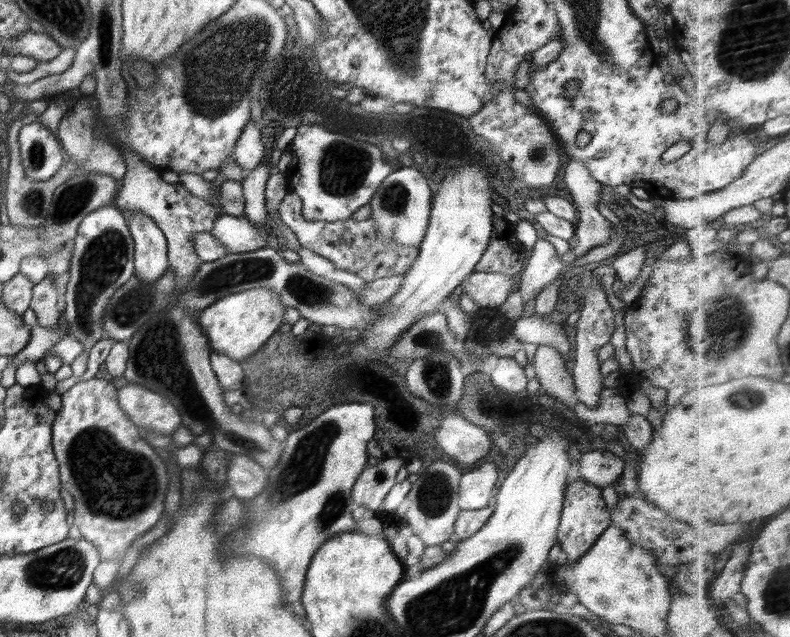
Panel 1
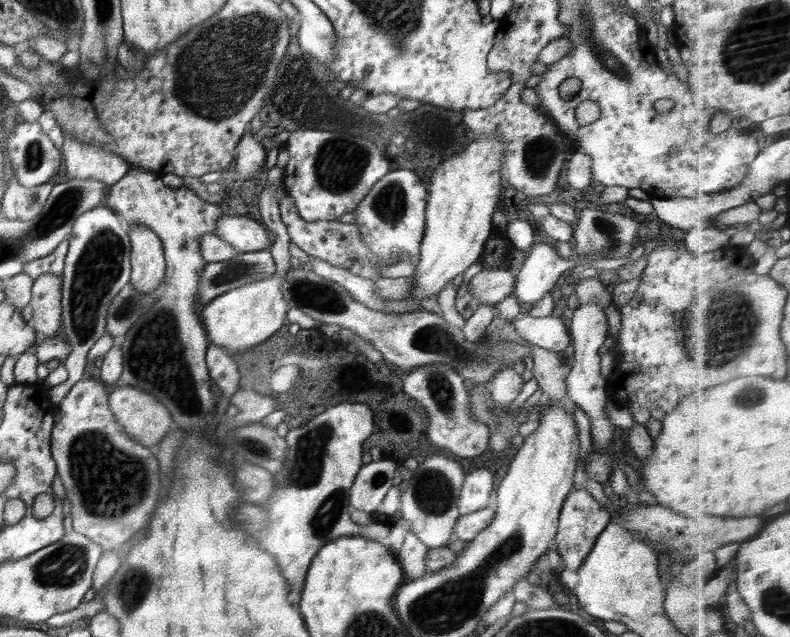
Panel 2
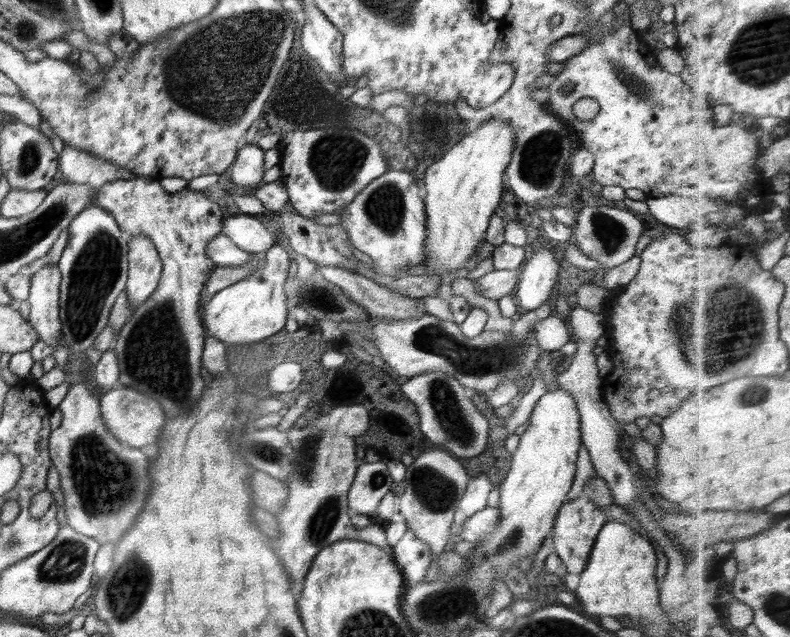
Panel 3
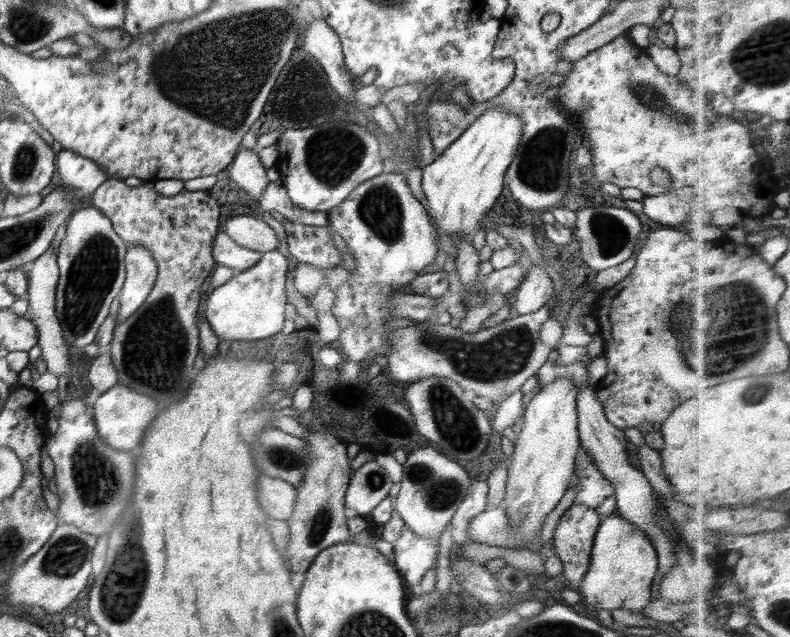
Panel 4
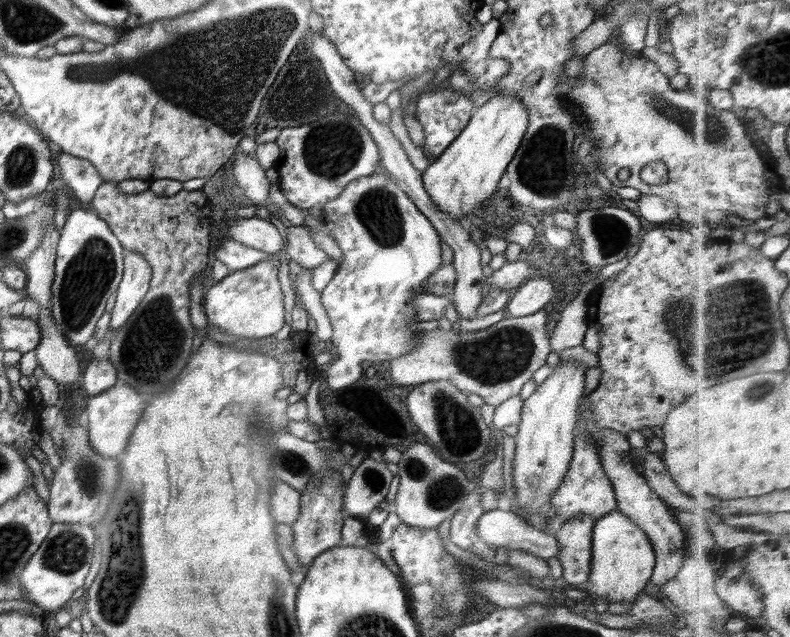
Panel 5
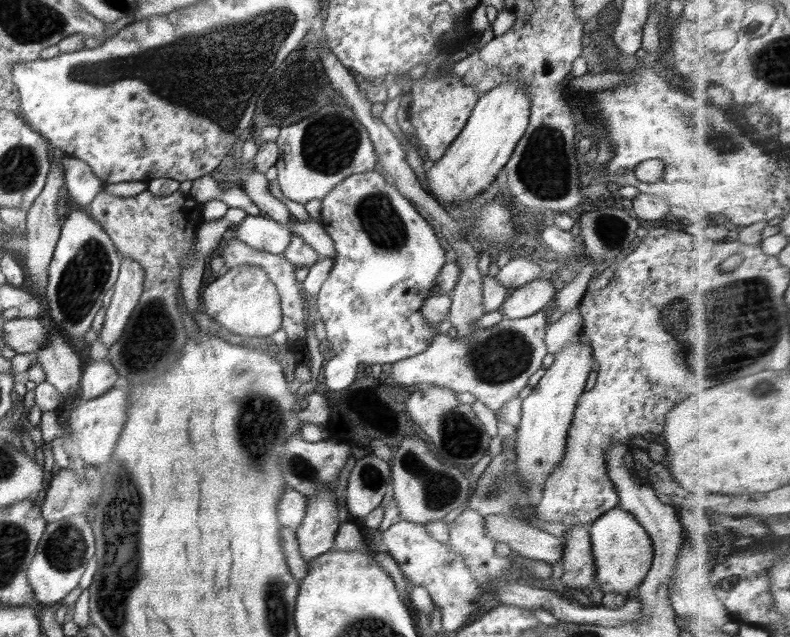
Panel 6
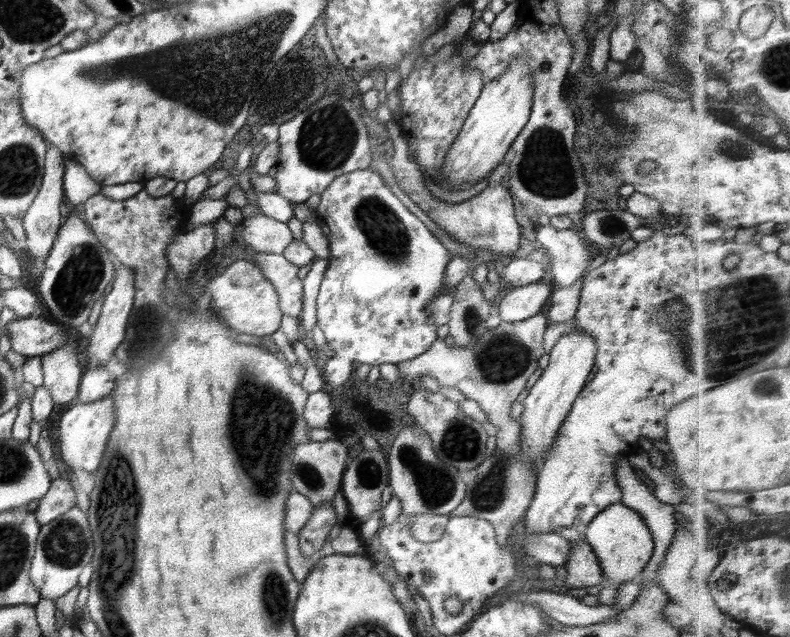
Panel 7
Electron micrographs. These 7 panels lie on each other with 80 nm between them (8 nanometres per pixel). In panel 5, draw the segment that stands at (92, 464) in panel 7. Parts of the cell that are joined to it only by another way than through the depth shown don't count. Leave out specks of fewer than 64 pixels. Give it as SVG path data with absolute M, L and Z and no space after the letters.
M117 384L108 391L89 397L82 419L87 426L88 438L99 455L107 459L118 458L124 454L134 427L139 423L147 402L134 388L125 384Z

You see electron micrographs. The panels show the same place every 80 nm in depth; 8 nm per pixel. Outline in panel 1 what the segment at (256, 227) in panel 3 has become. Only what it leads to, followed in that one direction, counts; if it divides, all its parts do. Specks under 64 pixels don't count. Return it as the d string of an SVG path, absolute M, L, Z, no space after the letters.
M220 214L216 217L211 233L226 247L228 253L251 252L267 247L267 231L262 231L246 218Z

